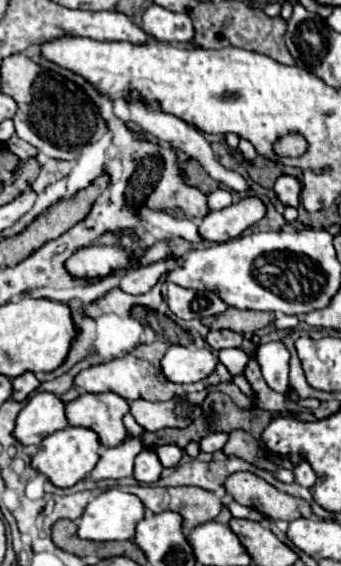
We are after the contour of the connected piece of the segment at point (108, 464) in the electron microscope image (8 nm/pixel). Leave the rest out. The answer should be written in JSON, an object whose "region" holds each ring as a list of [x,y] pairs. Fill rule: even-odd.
{"region":[[[126,414],[124,422],[128,428],[128,438],[118,446],[112,446],[112,448],[106,446],[100,450],[100,460],[90,474],[92,480],[104,480],[104,478],[120,480],[120,478],[132,476],[134,458],[146,448],[142,442],[144,430],[142,426],[138,426],[138,422],[134,422],[132,414]]]}

